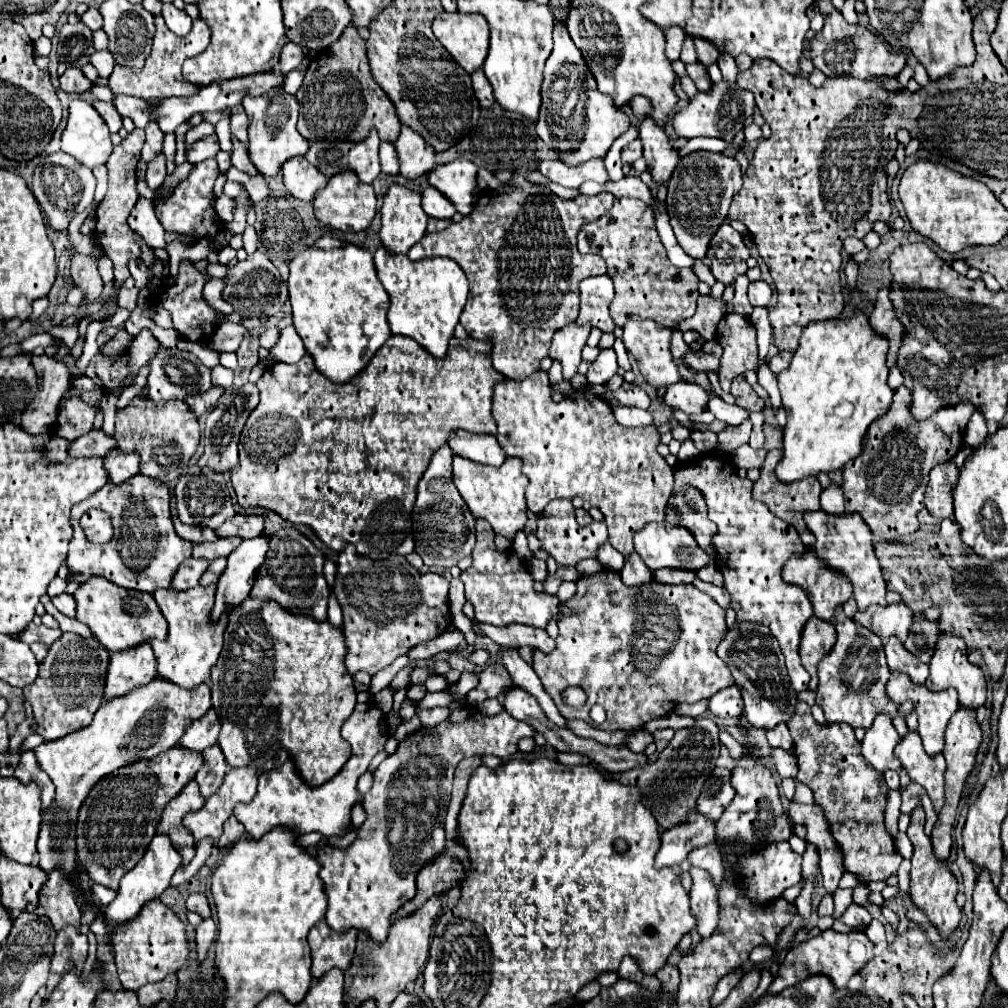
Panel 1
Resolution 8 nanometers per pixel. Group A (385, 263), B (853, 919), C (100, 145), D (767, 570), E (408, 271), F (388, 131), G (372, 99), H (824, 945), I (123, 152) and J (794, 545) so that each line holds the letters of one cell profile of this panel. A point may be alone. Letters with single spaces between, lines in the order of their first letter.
A E
B
C
D J
F G
H
I

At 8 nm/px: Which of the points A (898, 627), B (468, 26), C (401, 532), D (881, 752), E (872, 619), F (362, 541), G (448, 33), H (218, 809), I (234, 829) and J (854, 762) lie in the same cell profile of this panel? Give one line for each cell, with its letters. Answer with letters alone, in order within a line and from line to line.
A E
B G
C F
D
H
I
J

